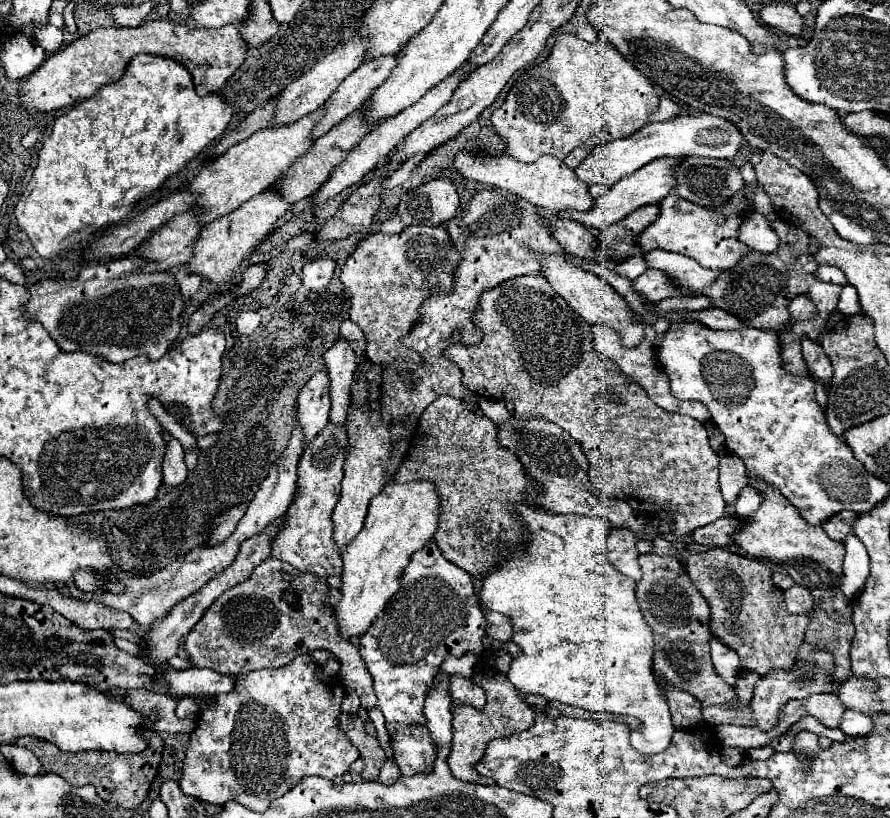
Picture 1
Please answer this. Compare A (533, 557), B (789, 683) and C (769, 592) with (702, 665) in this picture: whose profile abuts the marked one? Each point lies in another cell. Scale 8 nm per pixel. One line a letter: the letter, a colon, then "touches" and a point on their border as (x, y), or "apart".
A: touches (652, 633)
B: touches (751, 714)
C: touches (702, 595)

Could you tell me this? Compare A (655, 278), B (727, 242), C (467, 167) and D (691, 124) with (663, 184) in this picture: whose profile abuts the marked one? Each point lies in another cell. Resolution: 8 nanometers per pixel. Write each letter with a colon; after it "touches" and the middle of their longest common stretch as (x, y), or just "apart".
A: apart
B: touches (665, 197)
C: touches (578, 210)
D: touches (645, 165)

